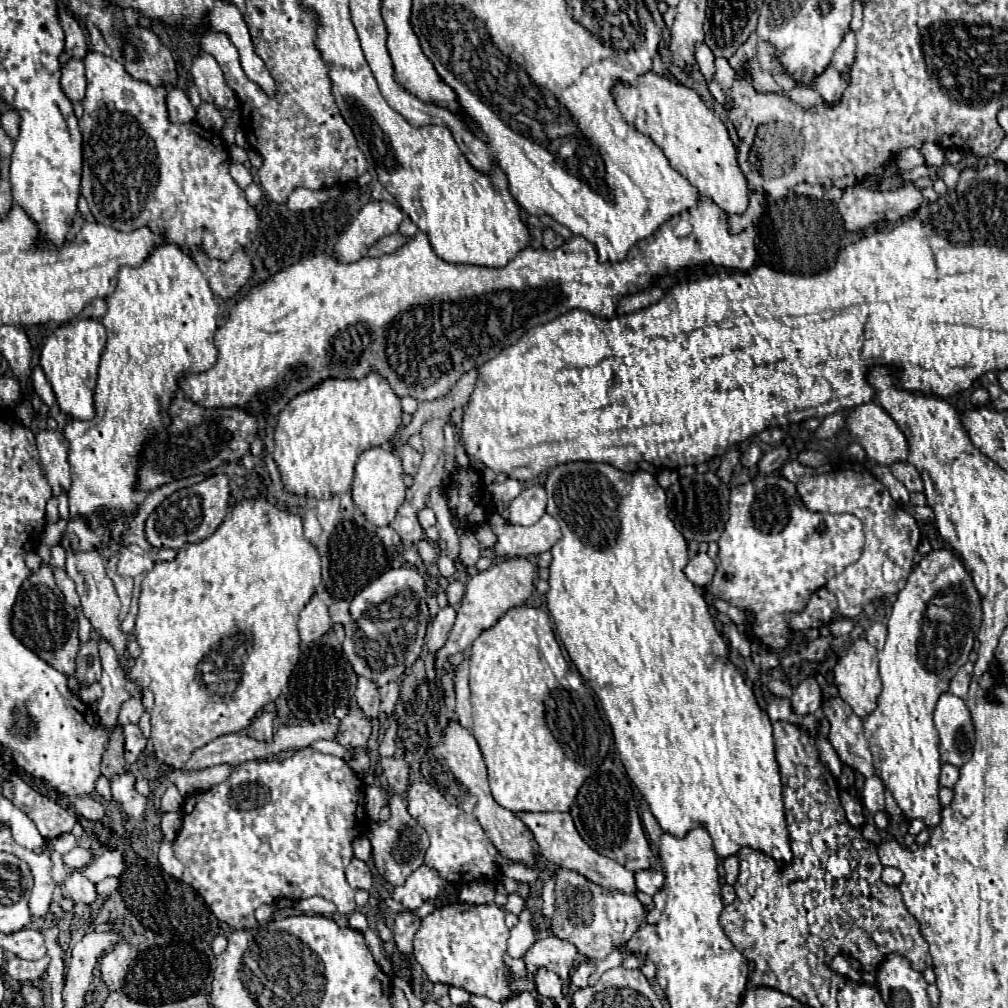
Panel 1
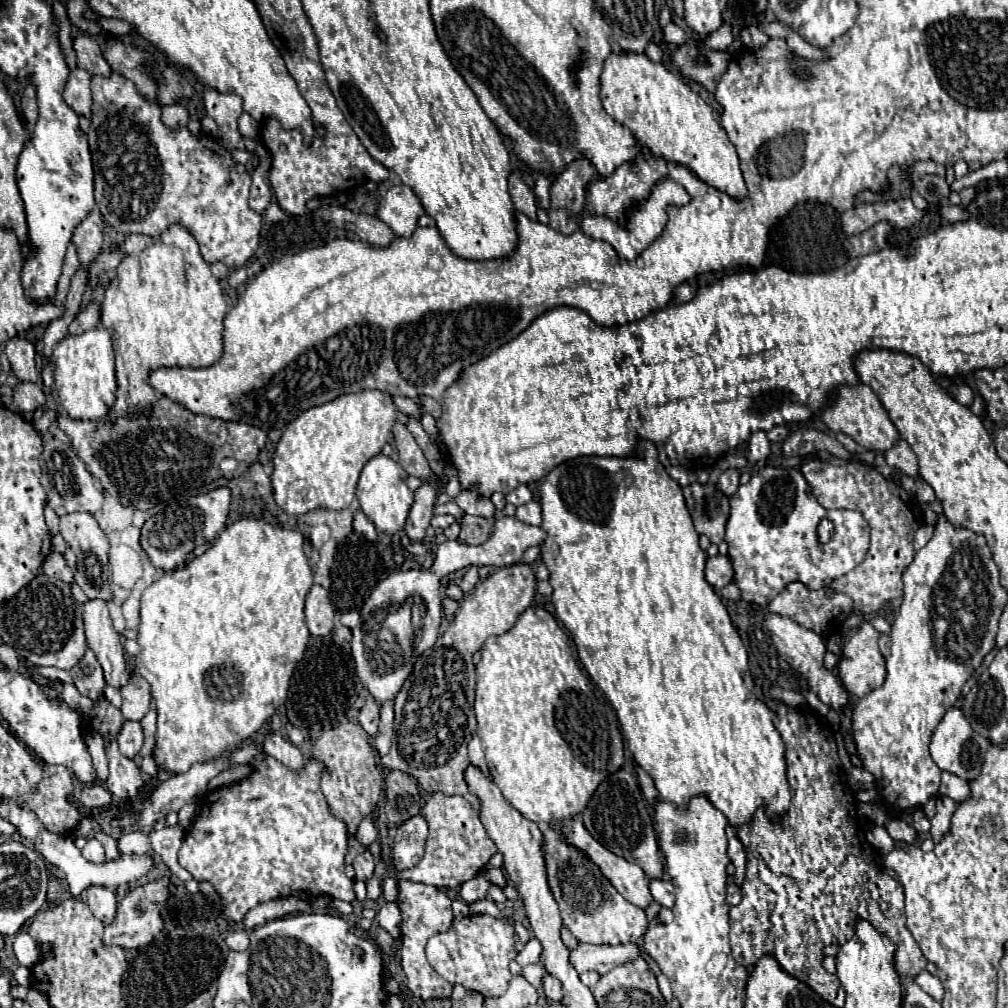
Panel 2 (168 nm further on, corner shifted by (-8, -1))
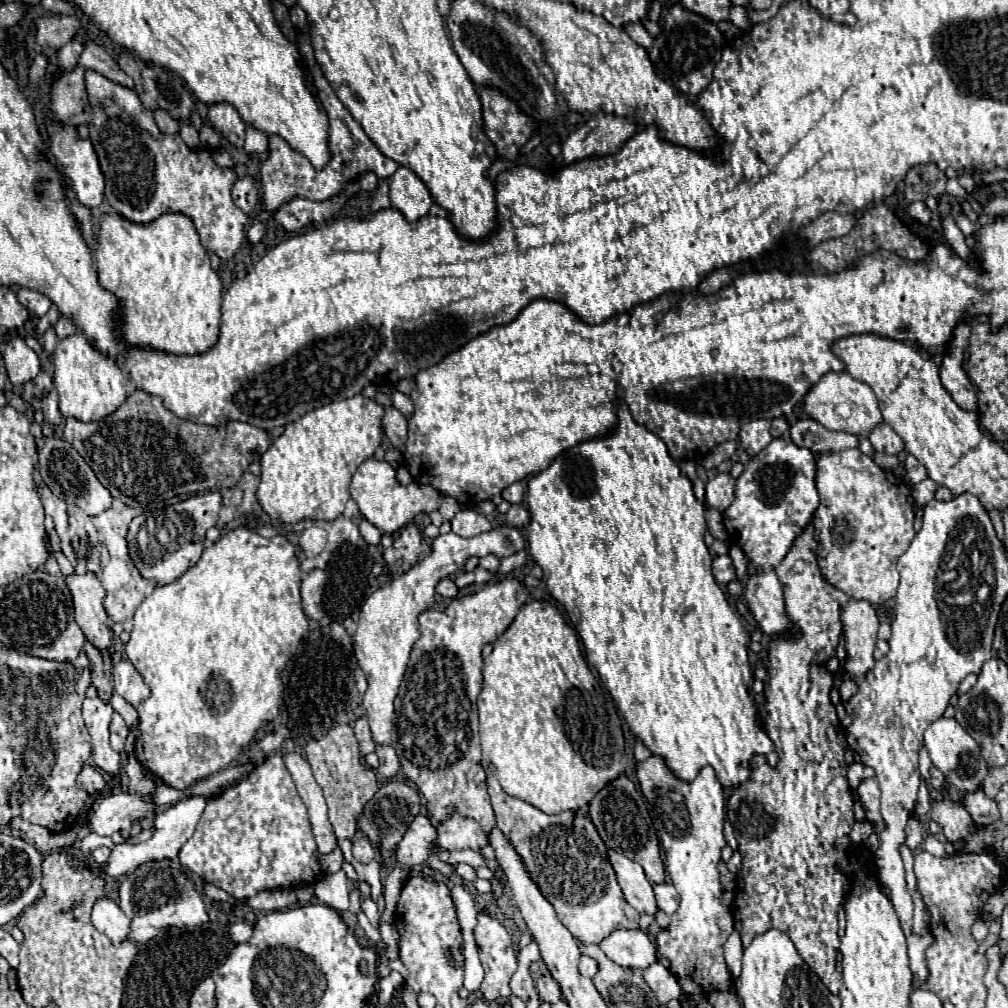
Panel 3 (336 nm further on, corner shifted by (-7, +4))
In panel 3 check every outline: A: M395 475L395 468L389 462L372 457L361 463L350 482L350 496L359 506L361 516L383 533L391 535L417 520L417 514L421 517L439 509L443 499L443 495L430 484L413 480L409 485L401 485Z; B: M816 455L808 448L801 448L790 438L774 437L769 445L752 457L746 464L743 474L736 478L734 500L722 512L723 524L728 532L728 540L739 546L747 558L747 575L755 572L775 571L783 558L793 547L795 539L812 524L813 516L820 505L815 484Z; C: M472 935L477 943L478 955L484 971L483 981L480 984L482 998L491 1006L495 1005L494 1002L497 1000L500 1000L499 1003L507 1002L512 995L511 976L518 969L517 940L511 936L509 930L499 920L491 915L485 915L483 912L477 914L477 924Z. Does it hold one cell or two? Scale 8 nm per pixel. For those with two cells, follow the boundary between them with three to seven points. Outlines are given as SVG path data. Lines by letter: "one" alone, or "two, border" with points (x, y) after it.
A: one
B: one
C: one

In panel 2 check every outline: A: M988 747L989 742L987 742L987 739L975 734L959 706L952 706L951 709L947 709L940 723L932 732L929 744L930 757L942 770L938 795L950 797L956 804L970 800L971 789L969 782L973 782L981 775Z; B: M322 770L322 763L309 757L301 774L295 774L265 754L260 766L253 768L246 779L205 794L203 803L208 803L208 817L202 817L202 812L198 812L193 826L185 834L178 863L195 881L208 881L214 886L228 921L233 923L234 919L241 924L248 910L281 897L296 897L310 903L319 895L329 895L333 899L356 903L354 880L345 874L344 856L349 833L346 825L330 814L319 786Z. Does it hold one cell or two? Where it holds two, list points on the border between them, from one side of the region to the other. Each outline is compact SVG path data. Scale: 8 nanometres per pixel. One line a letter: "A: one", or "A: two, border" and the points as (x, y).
A: two, border (942, 772), (948, 770), (968, 782)
B: one

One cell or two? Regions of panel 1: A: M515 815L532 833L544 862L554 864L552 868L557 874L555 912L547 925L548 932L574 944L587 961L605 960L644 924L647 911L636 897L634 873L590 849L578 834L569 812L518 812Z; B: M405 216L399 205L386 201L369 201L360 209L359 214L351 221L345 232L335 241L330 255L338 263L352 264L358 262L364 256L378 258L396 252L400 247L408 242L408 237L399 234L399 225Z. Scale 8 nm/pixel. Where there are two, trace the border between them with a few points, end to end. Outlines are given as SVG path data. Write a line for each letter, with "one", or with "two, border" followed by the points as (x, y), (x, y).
A: two, border (554, 869), (559, 867), (572, 869), (583, 877), (604, 887), (635, 893)
B: two, border (396, 231), (378, 240), (367, 251), (367, 255)

